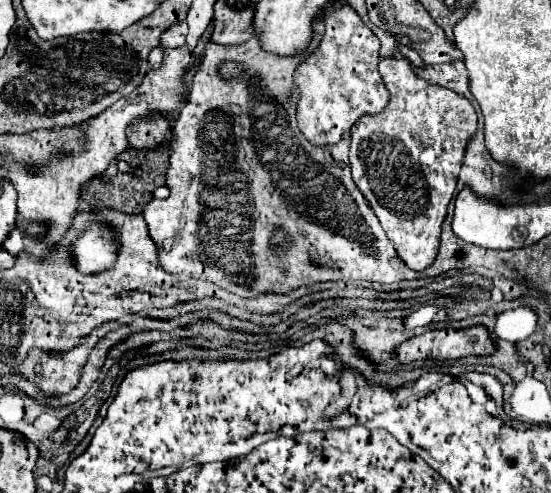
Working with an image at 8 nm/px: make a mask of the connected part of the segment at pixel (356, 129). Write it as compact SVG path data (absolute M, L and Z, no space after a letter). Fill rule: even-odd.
M383 58L379 62L379 72L387 90L391 92L389 106L377 116L363 116L351 128L351 174L359 192L365 196L375 216L379 218L387 238L395 246L399 258L411 270L425 270L433 264L439 252L441 222L447 214L447 206L457 186L457 176L463 164L465 148L477 130L477 114L471 102L453 90L431 84L413 72L409 60Z

